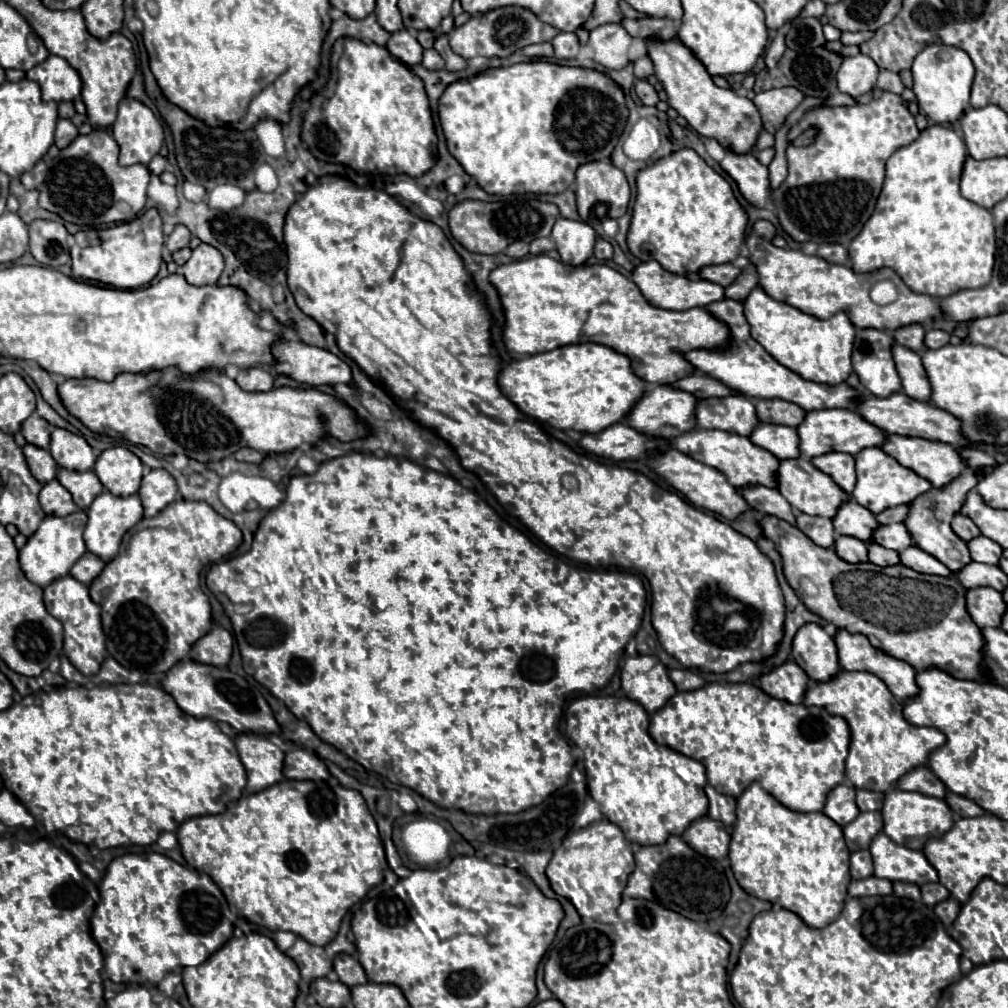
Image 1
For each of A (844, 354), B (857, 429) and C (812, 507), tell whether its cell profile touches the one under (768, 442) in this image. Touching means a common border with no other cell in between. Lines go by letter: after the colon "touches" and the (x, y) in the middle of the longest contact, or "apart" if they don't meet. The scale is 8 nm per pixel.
A: apart
B: touches (798, 441)
C: touches (789, 458)

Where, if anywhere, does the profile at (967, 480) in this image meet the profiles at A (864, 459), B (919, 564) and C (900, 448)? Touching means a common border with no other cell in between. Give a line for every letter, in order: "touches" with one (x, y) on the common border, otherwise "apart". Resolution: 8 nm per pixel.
A: touches (918, 496)
B: touches (932, 556)
C: touches (951, 479)

